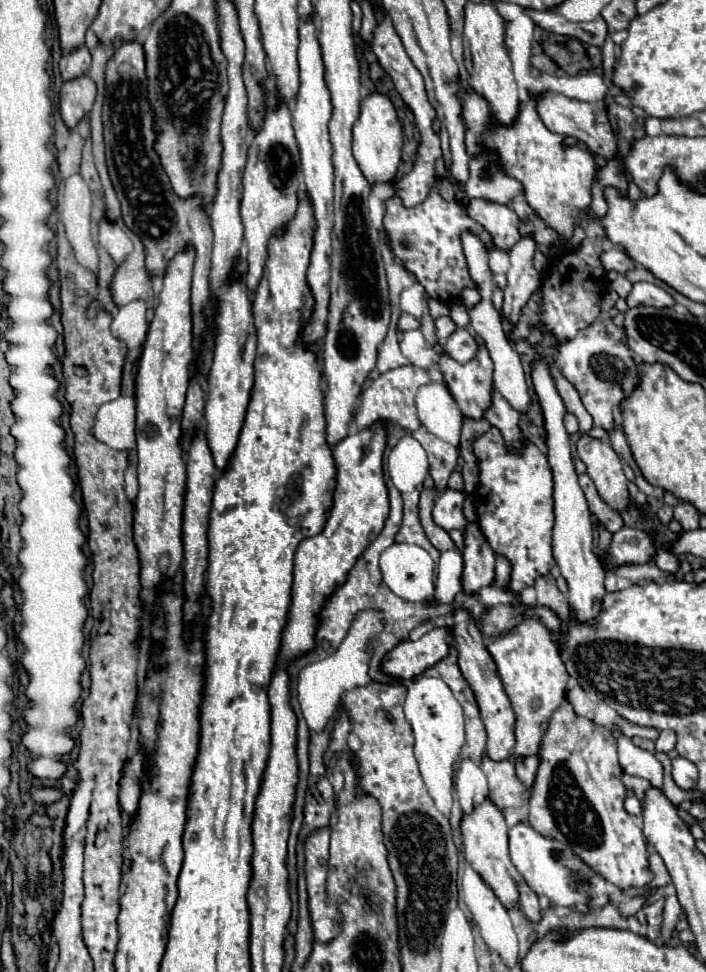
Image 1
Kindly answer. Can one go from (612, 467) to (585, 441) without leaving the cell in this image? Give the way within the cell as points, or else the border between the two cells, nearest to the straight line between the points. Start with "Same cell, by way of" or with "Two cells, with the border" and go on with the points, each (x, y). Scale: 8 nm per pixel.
Same cell, by way of (611, 466), (588, 458)

